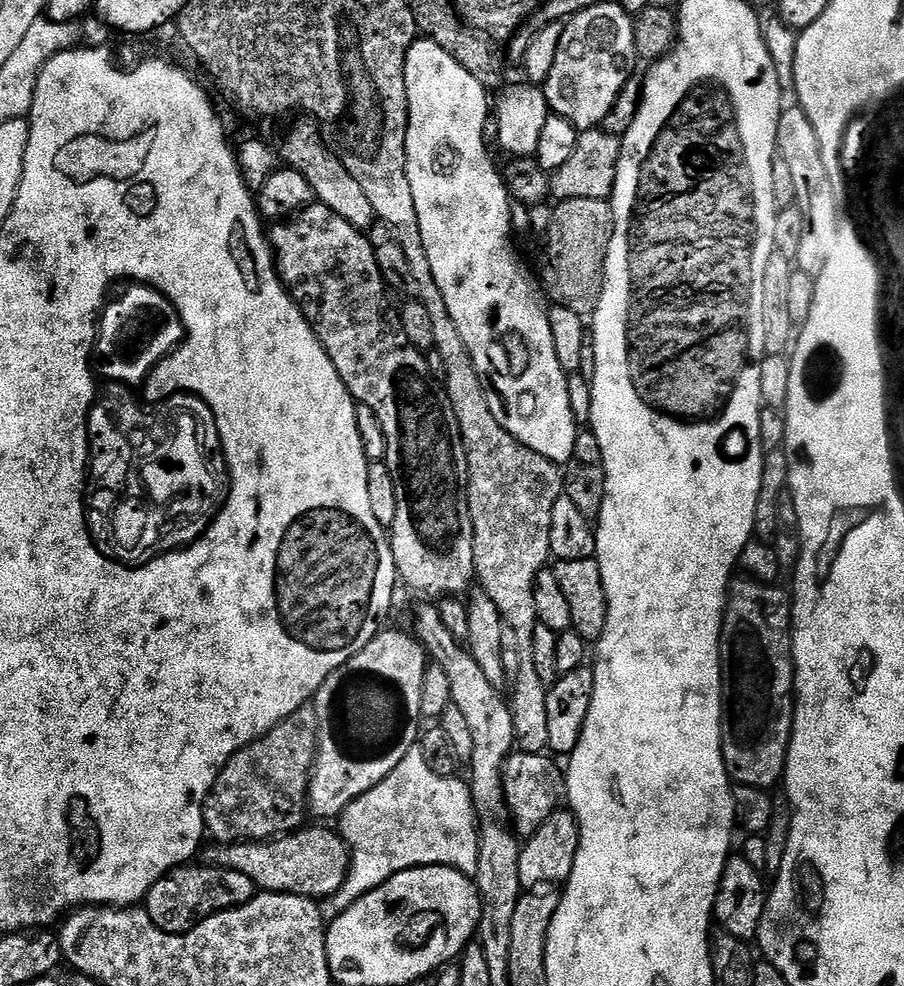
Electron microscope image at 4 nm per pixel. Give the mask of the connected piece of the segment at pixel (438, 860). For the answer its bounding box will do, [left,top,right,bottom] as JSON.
[322,746,480,922]

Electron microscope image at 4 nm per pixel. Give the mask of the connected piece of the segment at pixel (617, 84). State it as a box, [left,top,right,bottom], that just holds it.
[542,2,637,130]

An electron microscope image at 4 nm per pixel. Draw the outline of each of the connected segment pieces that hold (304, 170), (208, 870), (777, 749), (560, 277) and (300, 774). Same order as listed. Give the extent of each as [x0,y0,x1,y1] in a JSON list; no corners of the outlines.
[[278,118,377,230],[142,862,258,932],[720,578,796,790],[542,198,612,317],[204,707,320,845]]

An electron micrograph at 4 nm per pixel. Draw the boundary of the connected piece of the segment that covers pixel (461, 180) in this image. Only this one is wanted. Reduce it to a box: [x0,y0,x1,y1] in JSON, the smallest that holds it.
[406,38,578,465]

